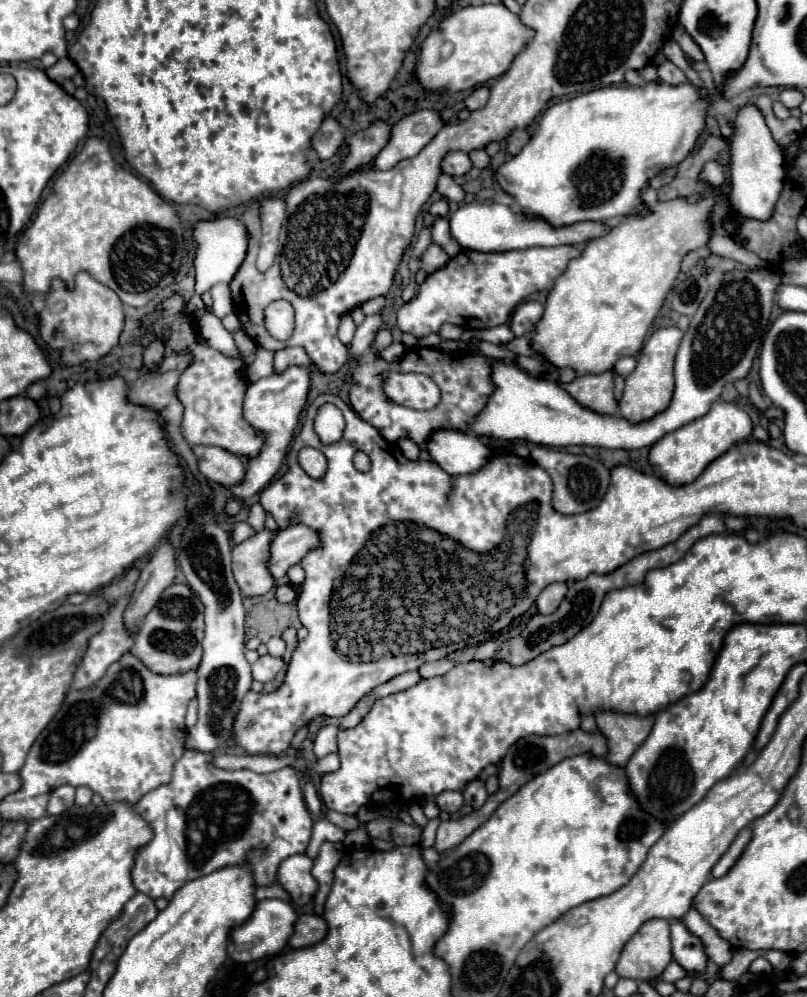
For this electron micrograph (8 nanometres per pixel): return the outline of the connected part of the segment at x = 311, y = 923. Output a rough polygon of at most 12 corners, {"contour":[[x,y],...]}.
{"contour":[[301,915],[293,925],[289,947],[301,949],[327,935],[319,915]]}

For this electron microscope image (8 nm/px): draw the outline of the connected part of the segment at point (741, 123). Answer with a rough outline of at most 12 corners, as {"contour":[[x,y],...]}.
{"contour":[[741,105],[729,137],[733,211],[771,217],[785,157],[761,109]]}

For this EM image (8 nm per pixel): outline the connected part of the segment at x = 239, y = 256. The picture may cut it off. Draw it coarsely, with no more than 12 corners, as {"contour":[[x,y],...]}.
{"contour":[[237,217],[197,221],[195,295],[187,311],[205,313],[201,295],[239,271],[249,231]]}

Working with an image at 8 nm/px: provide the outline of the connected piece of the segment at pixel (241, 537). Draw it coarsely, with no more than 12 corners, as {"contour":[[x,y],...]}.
{"contour":[[235,523],[233,541],[243,543],[255,531],[249,523]]}

